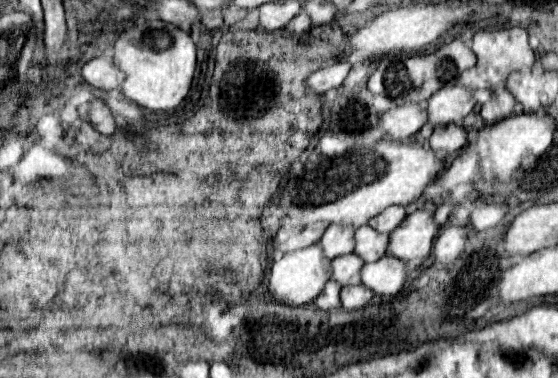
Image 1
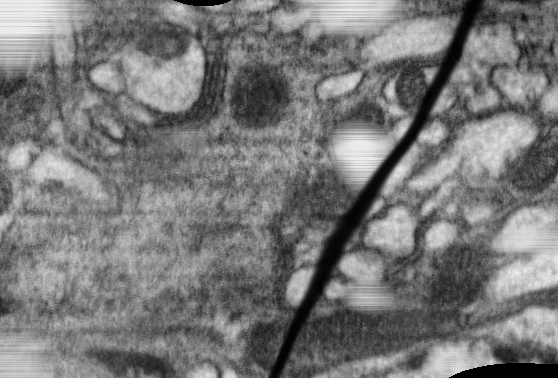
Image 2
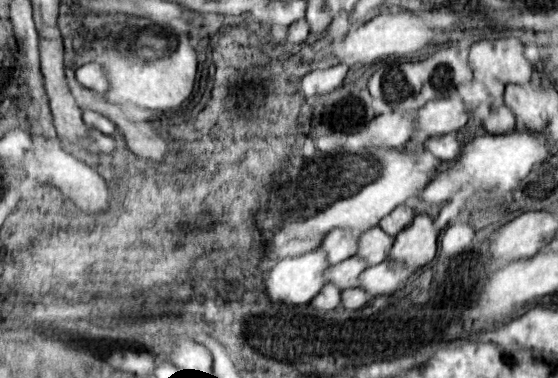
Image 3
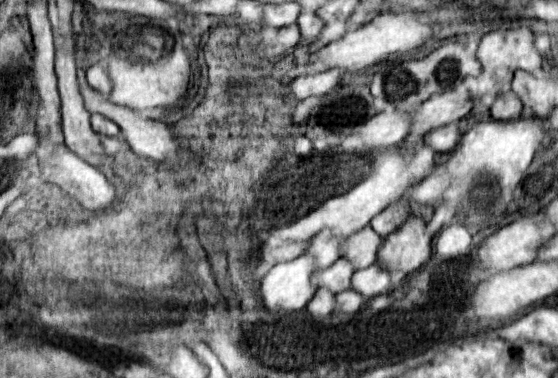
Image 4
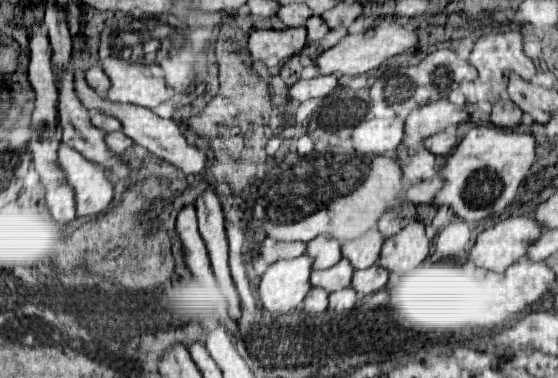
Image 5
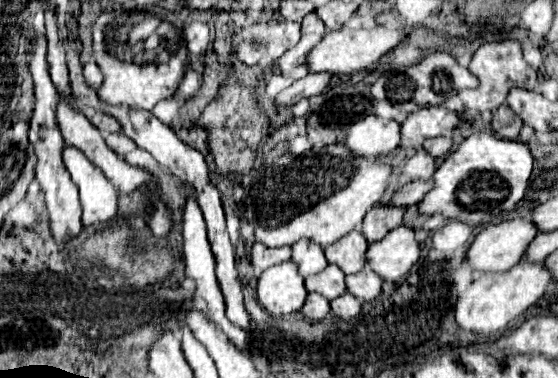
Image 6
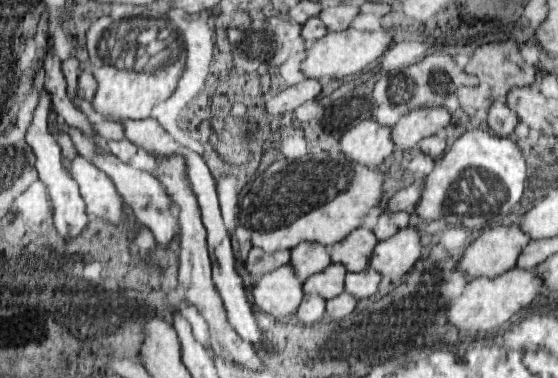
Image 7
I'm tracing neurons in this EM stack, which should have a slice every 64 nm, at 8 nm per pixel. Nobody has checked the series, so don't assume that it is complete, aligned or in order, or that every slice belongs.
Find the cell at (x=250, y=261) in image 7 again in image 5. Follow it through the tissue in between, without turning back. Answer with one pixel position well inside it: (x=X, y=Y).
(x=272, y=252)

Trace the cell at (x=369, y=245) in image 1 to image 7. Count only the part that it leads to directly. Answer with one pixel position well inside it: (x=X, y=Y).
(x=354, y=253)

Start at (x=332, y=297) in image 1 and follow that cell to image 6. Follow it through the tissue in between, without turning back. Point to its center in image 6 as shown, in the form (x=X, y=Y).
(x=317, y=307)

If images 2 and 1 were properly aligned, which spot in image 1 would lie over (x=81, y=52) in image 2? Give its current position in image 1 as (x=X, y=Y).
(x=74, y=49)

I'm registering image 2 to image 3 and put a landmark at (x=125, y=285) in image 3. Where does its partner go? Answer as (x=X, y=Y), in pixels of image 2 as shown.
(x=138, y=293)

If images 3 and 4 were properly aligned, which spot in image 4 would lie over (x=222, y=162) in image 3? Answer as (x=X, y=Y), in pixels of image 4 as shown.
(x=220, y=158)

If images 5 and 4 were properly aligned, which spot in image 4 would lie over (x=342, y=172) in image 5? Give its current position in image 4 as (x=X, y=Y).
(x=339, y=171)

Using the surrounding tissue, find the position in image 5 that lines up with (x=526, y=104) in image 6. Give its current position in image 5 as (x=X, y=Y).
(x=526, y=97)

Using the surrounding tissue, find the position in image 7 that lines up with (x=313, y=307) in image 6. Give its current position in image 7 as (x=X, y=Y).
(x=311, y=306)

